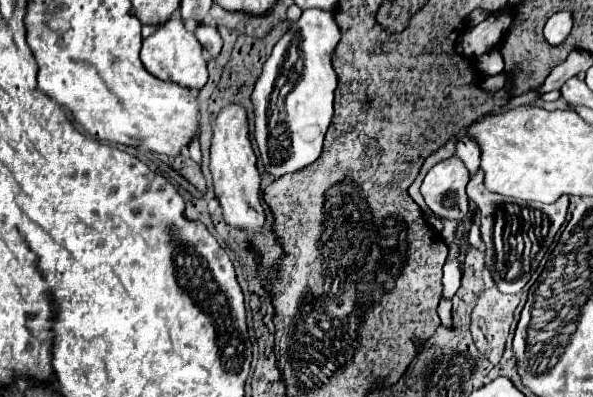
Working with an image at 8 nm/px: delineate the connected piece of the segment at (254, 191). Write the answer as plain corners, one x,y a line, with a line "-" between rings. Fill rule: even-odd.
227,106
219,112
213,124
211,138
211,164
209,170
213,174
215,196
223,208
223,218
227,226
239,228
245,232
263,232
267,210
263,208
261,198
261,176
255,168
255,152
249,142
249,126
247,112
243,106

